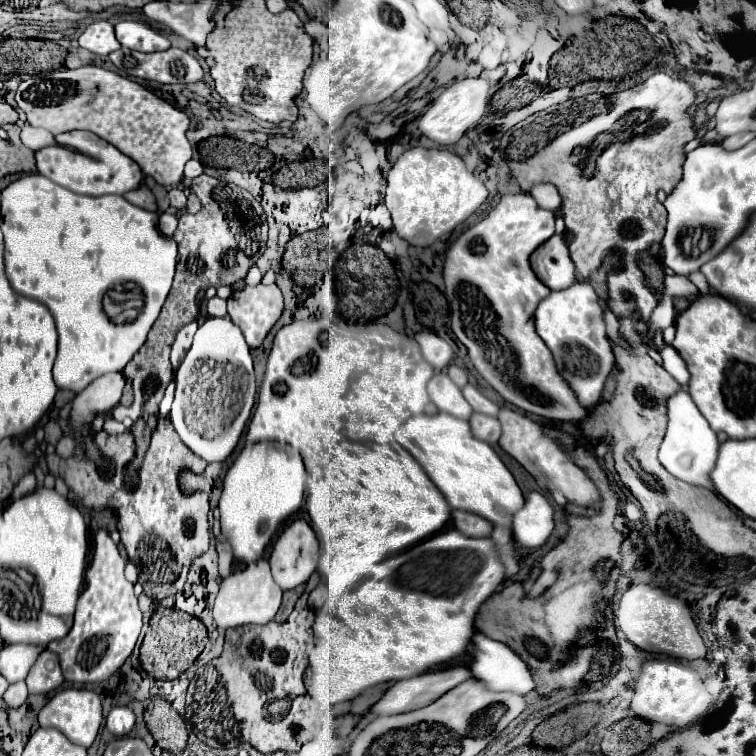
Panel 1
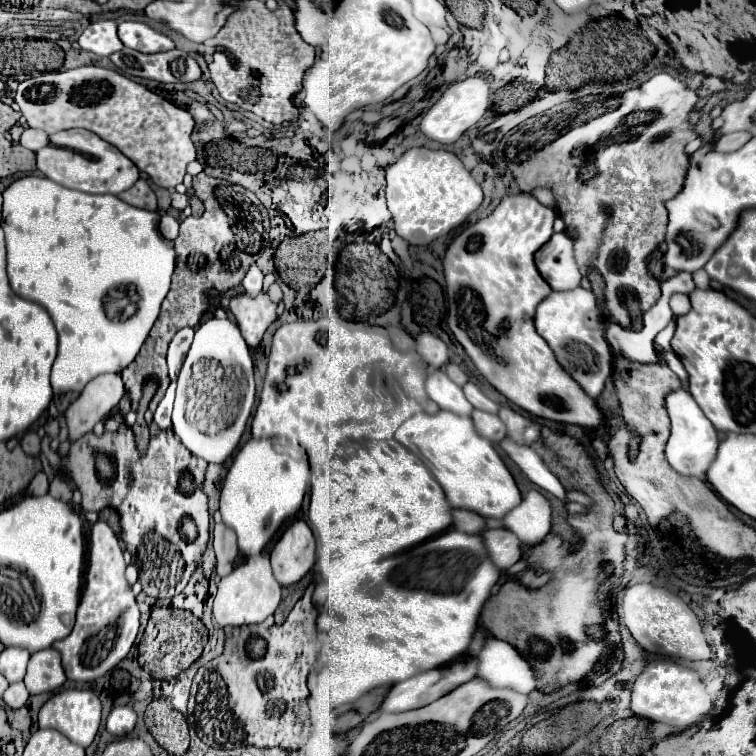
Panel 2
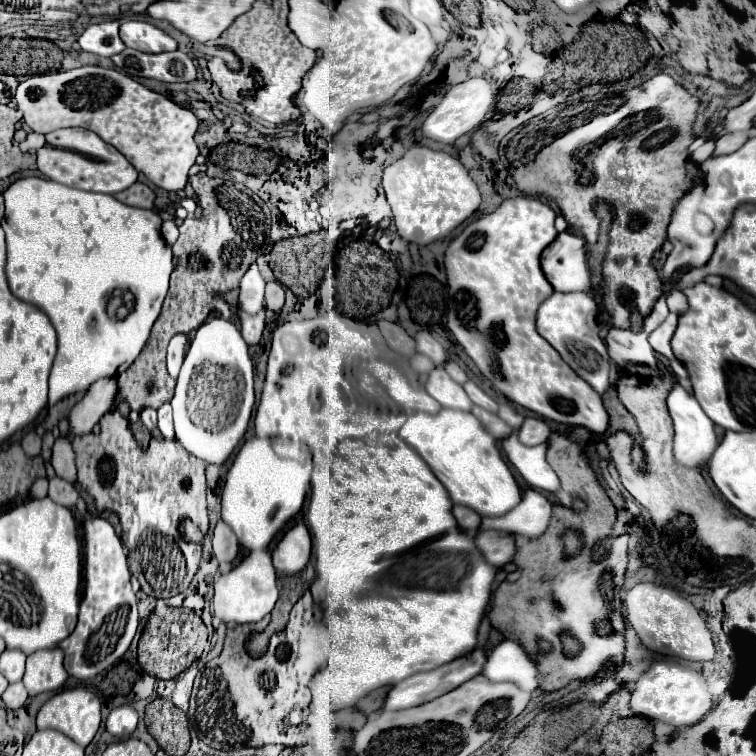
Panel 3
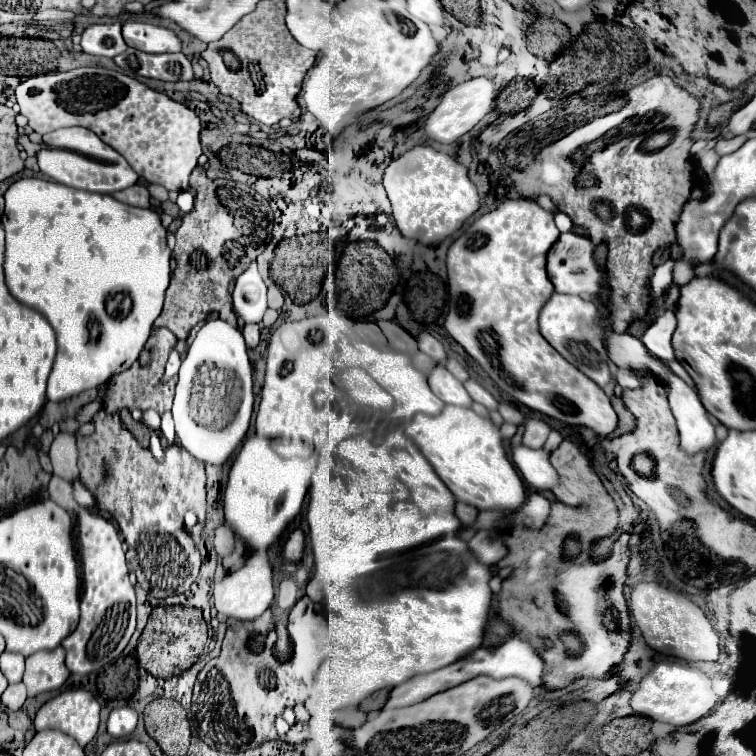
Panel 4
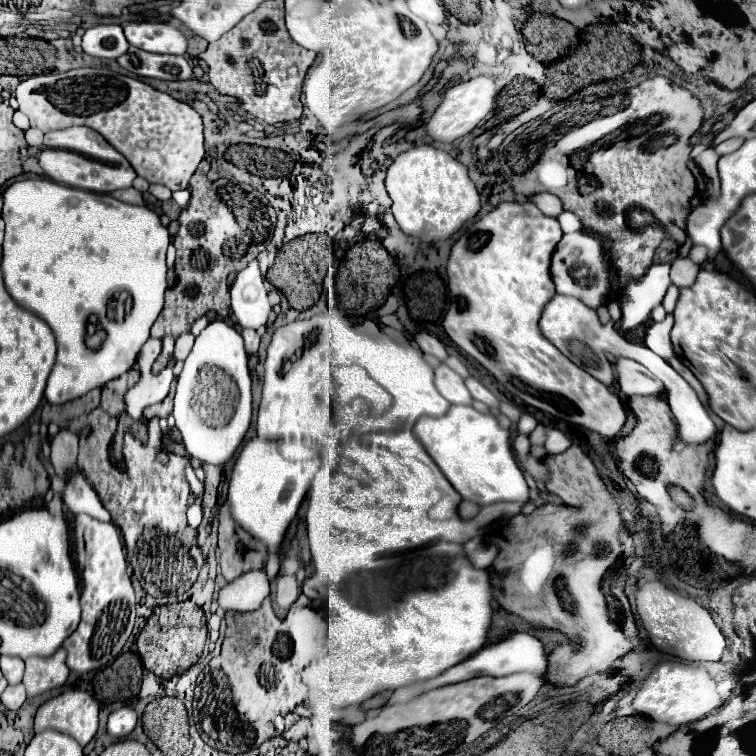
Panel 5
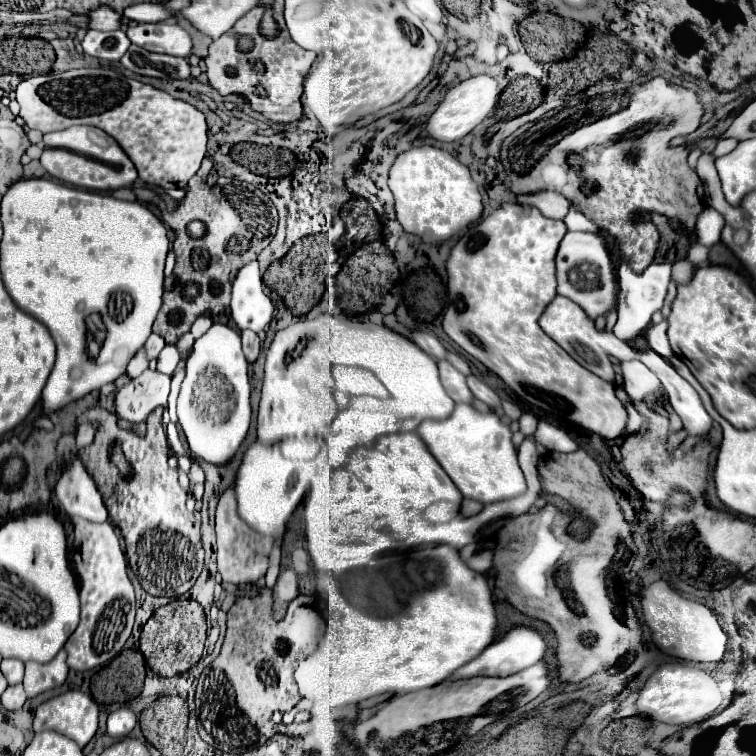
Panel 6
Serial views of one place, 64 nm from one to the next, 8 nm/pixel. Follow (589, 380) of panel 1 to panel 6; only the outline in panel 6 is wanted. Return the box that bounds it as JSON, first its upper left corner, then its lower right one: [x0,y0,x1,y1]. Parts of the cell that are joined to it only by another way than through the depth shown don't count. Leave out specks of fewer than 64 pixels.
[540,296,614,380]

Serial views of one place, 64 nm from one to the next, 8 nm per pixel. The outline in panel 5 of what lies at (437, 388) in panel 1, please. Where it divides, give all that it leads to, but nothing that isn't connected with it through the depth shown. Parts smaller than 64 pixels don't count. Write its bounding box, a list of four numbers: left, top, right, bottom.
[436,364,472,404]

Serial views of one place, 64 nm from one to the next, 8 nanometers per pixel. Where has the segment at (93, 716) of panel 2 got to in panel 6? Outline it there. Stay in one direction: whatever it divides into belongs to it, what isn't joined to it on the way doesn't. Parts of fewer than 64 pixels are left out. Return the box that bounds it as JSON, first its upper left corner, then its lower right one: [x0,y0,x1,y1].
[34,692,98,748]

